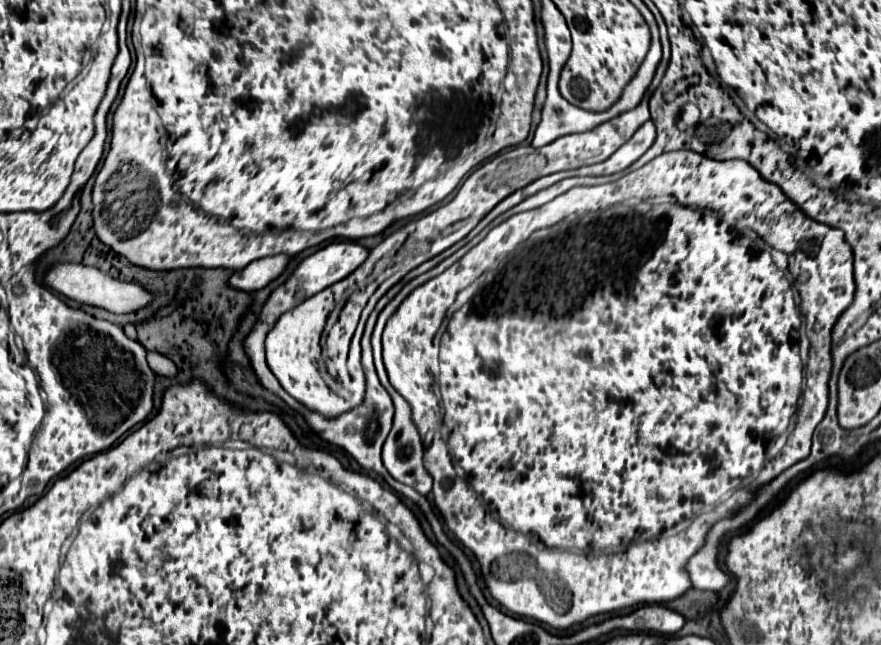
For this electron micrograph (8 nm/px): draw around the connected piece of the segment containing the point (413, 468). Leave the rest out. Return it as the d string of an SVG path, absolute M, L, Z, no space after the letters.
M395 414L393 428L383 444L383 464L395 480L417 488L425 496L431 492L433 478L423 466L423 450L411 414Z

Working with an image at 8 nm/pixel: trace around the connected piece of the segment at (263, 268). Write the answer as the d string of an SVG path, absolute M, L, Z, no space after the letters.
M277 254L277 256L255 260L247 268L235 272L229 282L239 290L247 290L247 292L261 290L285 272L285 268L289 266L289 260L291 260L289 254Z

